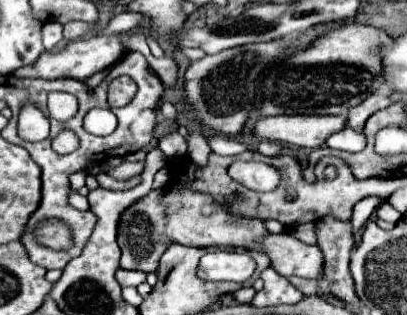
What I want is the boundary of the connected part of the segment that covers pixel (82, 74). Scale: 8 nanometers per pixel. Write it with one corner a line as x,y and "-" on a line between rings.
110,34
110,36
96,36
82,42
72,42
68,48
64,48
58,54
44,52
32,66
24,66
16,70
16,76
20,78
44,78
44,80
56,80
56,78
78,78
84,80
104,68
110,68
116,60
120,60
126,54
126,46
122,44
126,38
122,34

